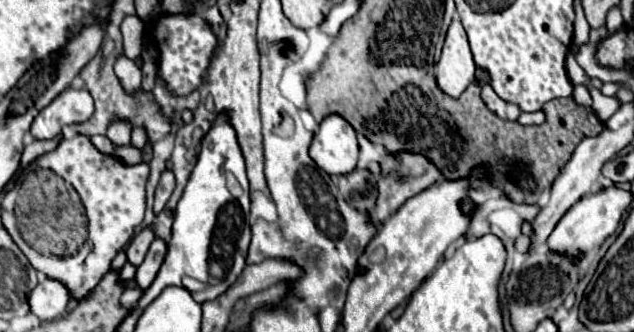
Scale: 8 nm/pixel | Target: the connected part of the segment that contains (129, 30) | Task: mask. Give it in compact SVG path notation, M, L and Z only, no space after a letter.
M126 17L122 23L122 35L124 35L124 55L128 59L136 59L142 53L142 35L144 35L144 23L138 17Z

